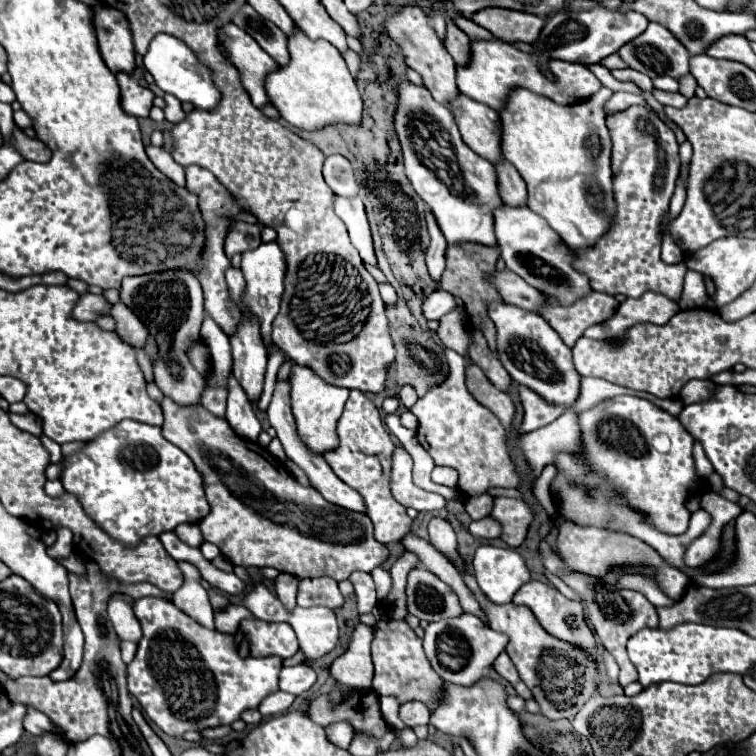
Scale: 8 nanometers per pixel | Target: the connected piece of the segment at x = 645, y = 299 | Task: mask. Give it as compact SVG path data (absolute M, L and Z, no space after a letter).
M649 291L639 299L627 297L615 311L613 319L591 325L583 335L593 339L609 339L621 335L625 329L629 329L635 323L647 321L647 323L665 325L677 311L679 311L677 303L673 303L664 295Z

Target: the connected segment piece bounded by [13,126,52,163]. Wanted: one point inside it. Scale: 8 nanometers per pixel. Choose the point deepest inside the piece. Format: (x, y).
(34, 150)

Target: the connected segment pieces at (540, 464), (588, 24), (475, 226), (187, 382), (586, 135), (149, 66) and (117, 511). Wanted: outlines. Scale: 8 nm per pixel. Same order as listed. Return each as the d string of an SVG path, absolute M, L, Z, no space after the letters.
M565 409L565 413L559 419L555 419L553 423L549 423L547 427L541 427L533 433L523 435L519 445L521 445L521 451L523 451L525 459L531 465L531 477L537 477L543 471L545 465L549 465L549 463L553 465L555 455L559 451L569 451L573 455L579 455L583 451L583 447L579 447L579 417L577 417L577 413L573 409Z
M595 7L581 13L559 11L547 19L545 27L539 33L539 39L531 43L533 47L531 57L535 59L539 71L549 75L551 81L555 81L555 75L549 71L551 61L559 59L559 61L577 61L577 63L599 63L603 57L615 53L621 45L641 35L647 29L647 25L649 25L647 17L639 15L637 11L629 11L623 15L619 11L611 11L605 7Z
M405 81L399 85L395 129L403 147L405 173L417 195L433 211L447 243L497 247L493 213L503 207L503 199L499 199L495 169L467 147L451 111L445 105L439 105L425 87Z
M187 269L125 277L121 285L121 301L149 327L149 333L159 343L159 359L153 367L153 373L155 383L163 391L163 395L173 399L181 407L201 405L199 395L205 389L205 381L197 375L185 355L189 343L193 339L199 339L201 321L205 317L203 291L197 277Z
M601 87L591 99L561 107L527 89L517 89L499 113L503 123L503 153L527 183L529 209L541 215L577 251L593 247L615 217L611 139L603 111L603 103L611 95L611 89Z
M167 33L155 35L155 39L151 39L149 49L143 57L143 65L153 75L155 83L165 93L177 97L179 101L183 101L183 103L187 101L195 109L203 109L203 111L211 111L213 107L219 105L221 91L219 91L219 87L215 87L213 71L203 61L199 61L199 57L187 47L187 43L183 43L175 35L167 35Z
M131 419L101 433L79 453L65 457L61 483L79 499L97 527L127 547L135 547L149 535L173 531L179 523L199 523L209 513L203 479L193 461L163 437L161 427Z

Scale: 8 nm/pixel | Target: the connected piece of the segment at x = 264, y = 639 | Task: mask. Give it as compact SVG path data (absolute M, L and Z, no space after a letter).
M137 599L133 611L141 623L143 637L135 659L127 665L127 687L147 717L173 737L181 737L187 731L231 725L243 711L257 709L267 695L279 689L283 659L293 657L299 649L295 631L287 623L245 619L243 633L249 637L251 655L269 657L241 657L233 635L205 629L167 599Z

